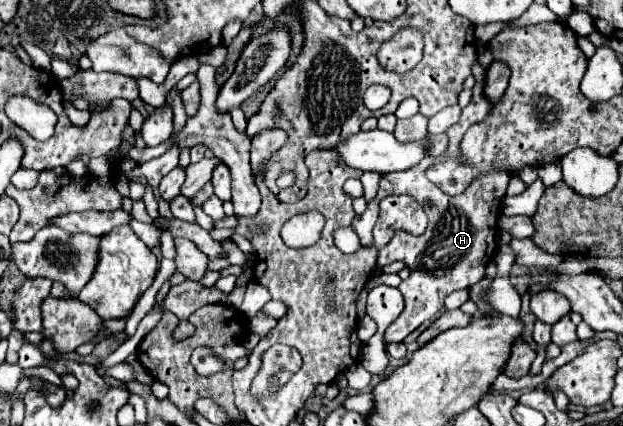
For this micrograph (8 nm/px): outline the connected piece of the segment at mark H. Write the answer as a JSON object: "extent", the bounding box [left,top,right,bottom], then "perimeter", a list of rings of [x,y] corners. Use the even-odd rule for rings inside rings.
{"extent":[354,156,510,342],"perimeter":[[[427,156],[422,162],[418,162],[416,166],[408,168],[404,172],[384,174],[380,180],[378,196],[372,202],[368,202],[364,216],[354,220],[354,228],[360,236],[362,246],[372,246],[374,244],[372,228],[378,218],[378,212],[380,212],[378,202],[382,198],[392,196],[392,194],[410,194],[428,210],[428,218],[430,218],[428,236],[414,238],[408,234],[398,234],[396,238],[392,238],[386,246],[382,246],[378,250],[378,264],[390,264],[390,262],[400,260],[410,268],[408,280],[398,286],[400,290],[404,286],[408,286],[404,290],[408,290],[406,294],[410,294],[410,298],[408,298],[410,302],[406,302],[404,312],[398,316],[398,320],[394,320],[386,328],[384,338],[388,342],[402,342],[424,320],[430,320],[436,314],[440,314],[444,308],[444,298],[450,292],[454,292],[458,288],[468,288],[468,286],[474,286],[476,282],[480,282],[484,278],[486,262],[492,260],[492,254],[498,248],[496,220],[500,216],[500,208],[502,208],[502,200],[504,200],[510,176],[504,170],[494,170],[494,174],[490,172],[490,174],[474,180],[464,194],[448,196],[440,188],[436,188],[432,182],[428,182],[428,178],[424,174],[426,168],[430,168],[436,162],[438,162],[438,158]],[[442,216],[444,216],[444,224],[442,224]],[[422,254],[424,254],[424,266],[422,266]]]}

